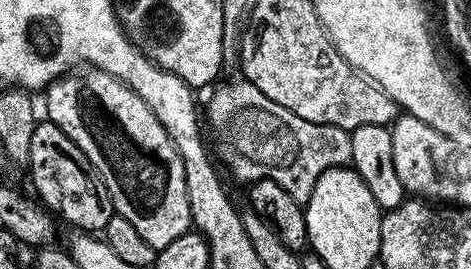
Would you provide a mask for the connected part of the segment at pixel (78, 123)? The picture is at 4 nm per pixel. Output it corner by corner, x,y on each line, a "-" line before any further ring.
79,69
46,87
46,117
89,156
109,188
116,214
125,216
156,252
164,250
193,226
185,164
169,132
137,92
103,70

